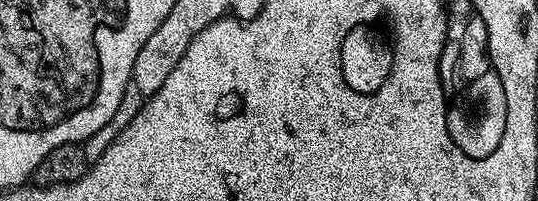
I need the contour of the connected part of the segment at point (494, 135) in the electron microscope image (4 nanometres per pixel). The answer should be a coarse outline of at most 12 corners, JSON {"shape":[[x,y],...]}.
{"shape":[[449,69],[451,151],[488,160],[509,129],[501,69]]}

